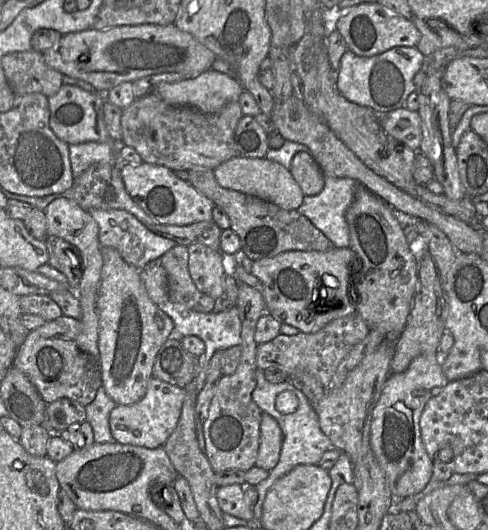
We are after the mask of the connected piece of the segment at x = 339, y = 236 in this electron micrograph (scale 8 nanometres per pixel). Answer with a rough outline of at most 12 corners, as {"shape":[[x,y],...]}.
{"shape":[[325,177],[297,211],[335,247],[350,247],[346,212],[360,183]]}

